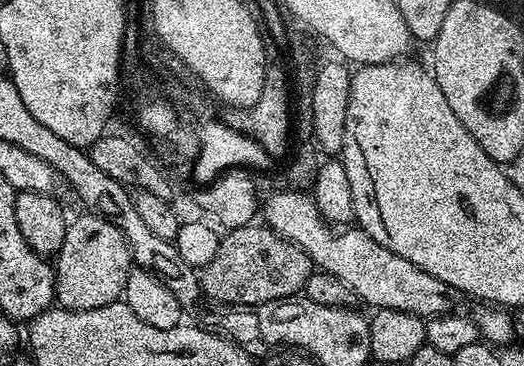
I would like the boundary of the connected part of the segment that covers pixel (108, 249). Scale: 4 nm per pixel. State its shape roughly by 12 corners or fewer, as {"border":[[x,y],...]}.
{"border":[[88,212],[55,256],[56,303],[118,301],[133,269],[117,225]]}

